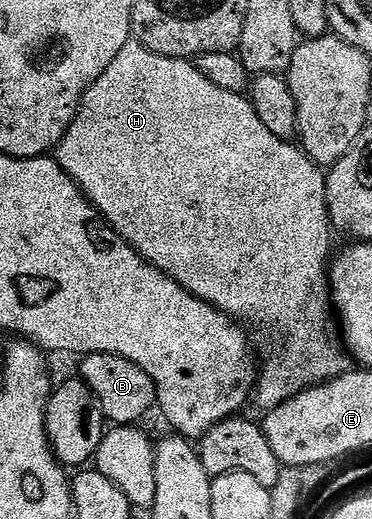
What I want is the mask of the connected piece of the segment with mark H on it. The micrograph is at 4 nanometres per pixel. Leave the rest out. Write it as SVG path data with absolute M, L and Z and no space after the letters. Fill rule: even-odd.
M130 40L124 45L122 52L114 56L114 64L110 64L110 68L106 68L106 72L102 72L102 76L98 76L96 83L84 93L66 136L54 151L54 157L60 167L75 180L80 191L94 204L94 208L115 228L118 236L129 242L151 266L173 278L198 300L228 314L241 324L247 324L253 331L256 329L262 337L268 338L268 342L258 346L262 369L259 371L254 391L254 402L257 402L264 412L278 408L302 391L312 386L321 386L323 382L334 380L349 373L350 370L350 365L348 366L350 355L344 344L341 327L334 317L330 289L334 227L332 219L328 217L326 174L304 153L303 149L292 145L291 141L274 136L274 132L270 132L270 128L266 128L266 124L258 120L258 112L254 112L251 101L245 95L226 92L226 88L218 88L218 84L206 80L200 69L187 58L162 56L146 48L141 42Z

